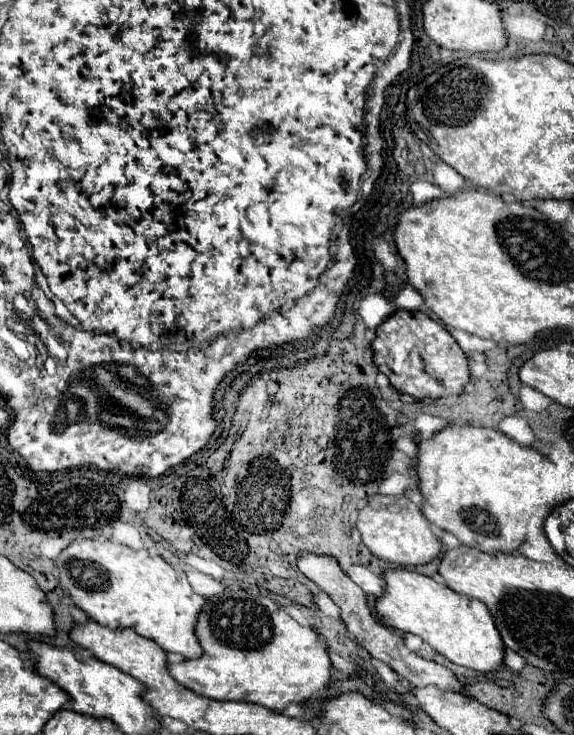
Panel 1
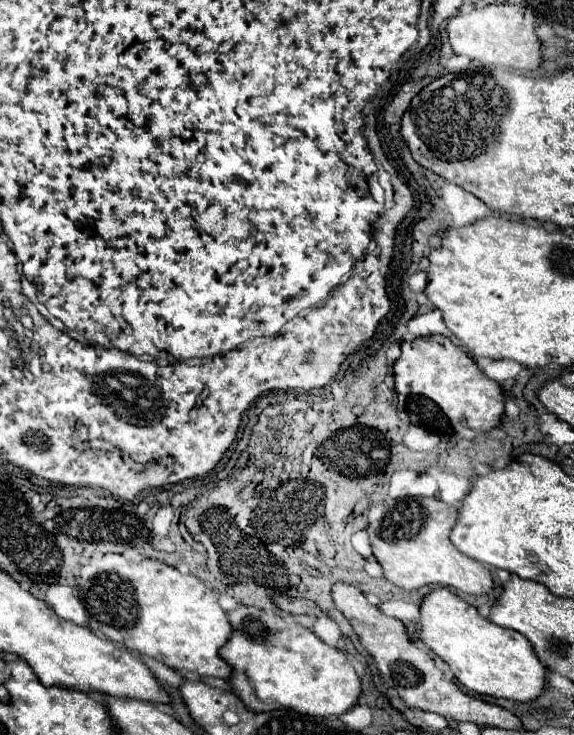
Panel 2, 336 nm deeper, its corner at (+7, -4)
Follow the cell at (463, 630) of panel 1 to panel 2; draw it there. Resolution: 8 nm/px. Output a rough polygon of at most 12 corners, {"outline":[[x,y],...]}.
{"outline":[[449,589],[423,599],[419,639],[469,691],[521,703],[549,669],[521,633]]}

